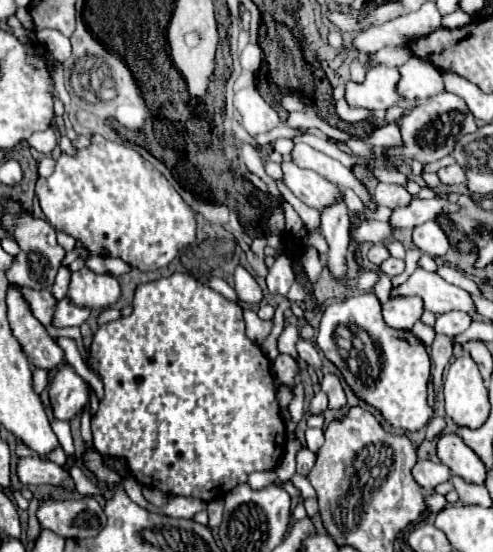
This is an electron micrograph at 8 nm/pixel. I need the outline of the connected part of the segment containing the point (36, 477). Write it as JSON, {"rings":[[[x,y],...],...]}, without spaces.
{"rings":[[[18,458],[16,460],[16,478],[20,480],[22,486],[32,486],[32,484],[54,484],[66,490],[74,488],[72,478],[60,470],[58,464],[42,458]]]}

